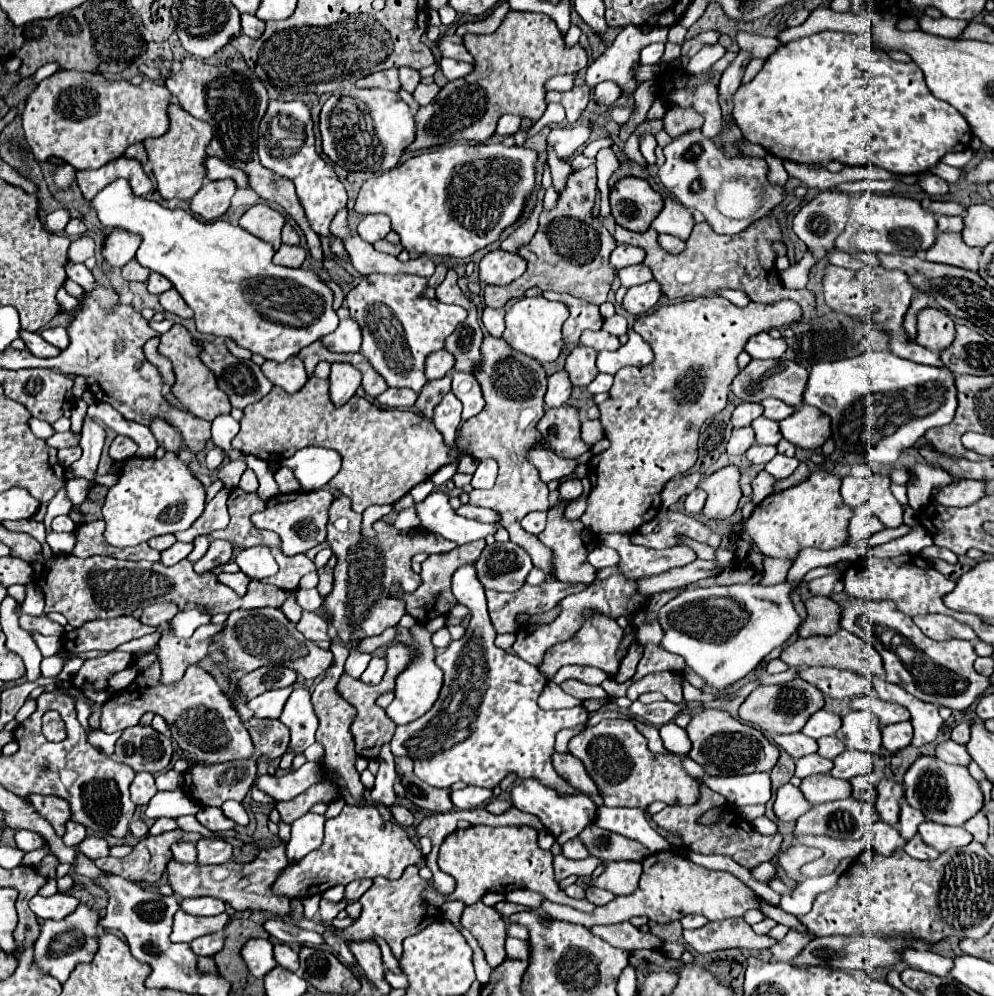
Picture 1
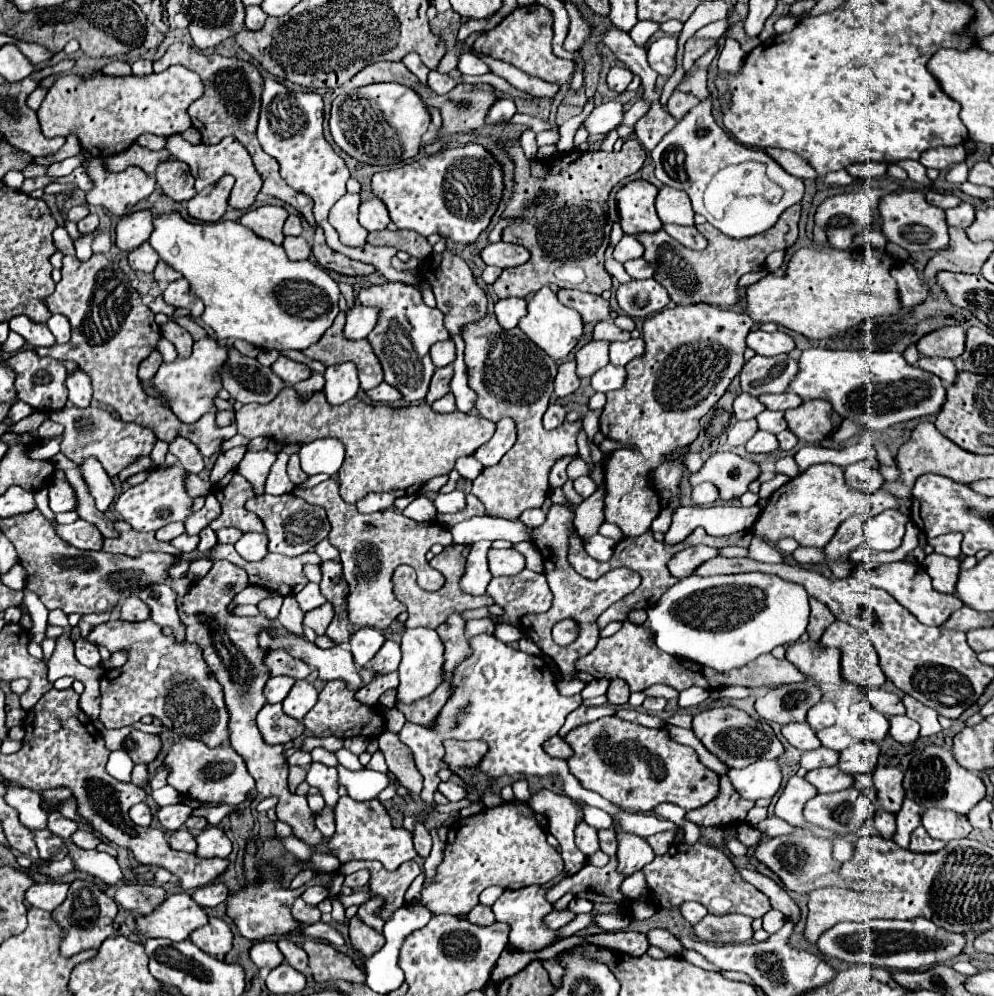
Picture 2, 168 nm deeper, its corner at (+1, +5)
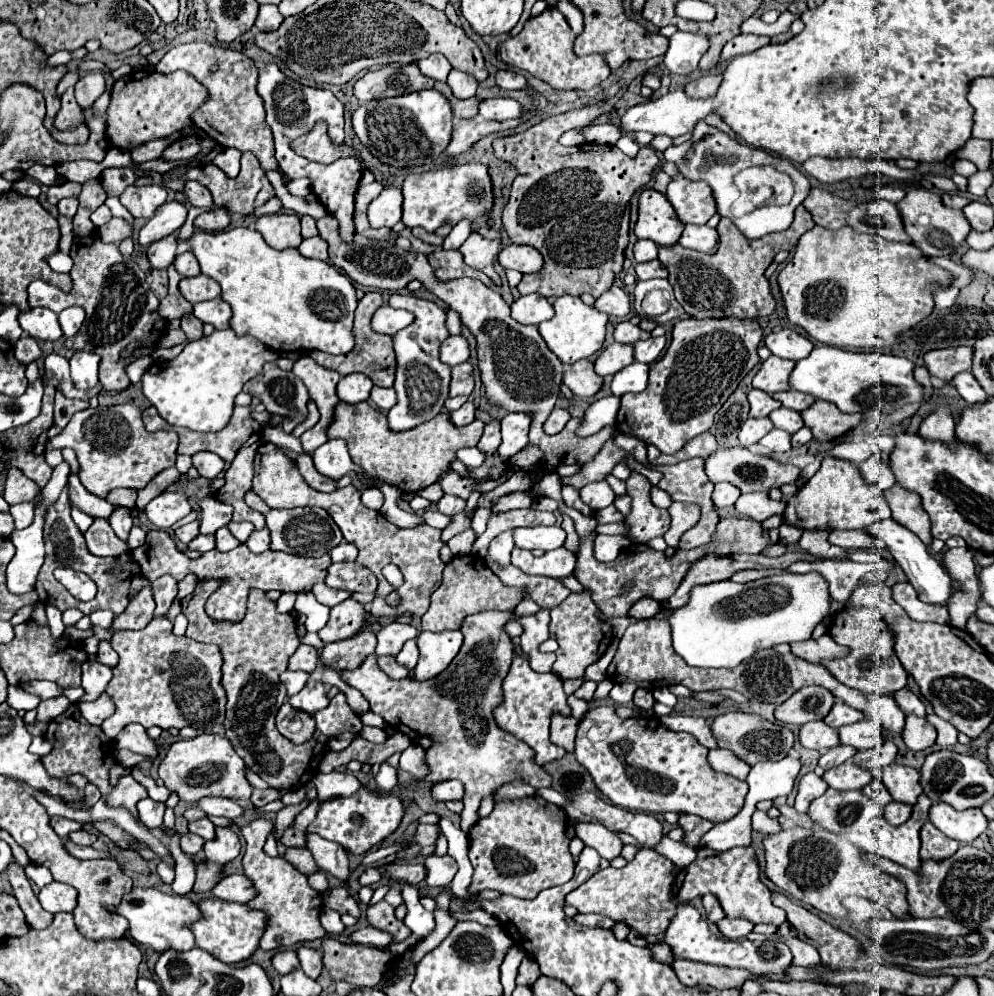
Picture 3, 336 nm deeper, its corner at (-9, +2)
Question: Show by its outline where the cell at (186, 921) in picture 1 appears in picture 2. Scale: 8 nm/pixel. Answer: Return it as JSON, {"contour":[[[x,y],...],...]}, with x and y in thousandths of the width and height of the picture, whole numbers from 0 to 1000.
{"contour":[[[182,896],[182,898],[166,902],[166,906],[162,906],[154,916],[134,920],[134,936],[146,942],[170,942],[174,946],[184,946],[190,942],[190,938],[196,932],[204,930],[206,926],[208,926],[206,914],[200,908],[196,908],[190,898]]]}

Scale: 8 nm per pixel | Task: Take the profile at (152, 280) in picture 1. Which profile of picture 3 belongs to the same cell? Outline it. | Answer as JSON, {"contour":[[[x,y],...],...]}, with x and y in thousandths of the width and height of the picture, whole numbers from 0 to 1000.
{"contour":[[[190,252],[178,256],[176,262],[174,262],[174,266],[176,266],[176,270],[178,270],[178,274],[180,274],[182,278],[198,278],[198,276],[202,274],[198,260],[196,260]]]}

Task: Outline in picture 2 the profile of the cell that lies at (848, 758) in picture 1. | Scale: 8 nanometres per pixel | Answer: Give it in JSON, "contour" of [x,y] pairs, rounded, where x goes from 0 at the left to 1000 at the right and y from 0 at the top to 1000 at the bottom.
{"contour":[[[868,743],[868,745],[862,745],[862,747],[854,749],[852,753],[848,753],[842,769],[848,775],[860,779],[860,777],[876,775],[882,767],[882,761],[884,761],[884,749],[880,745]]]}

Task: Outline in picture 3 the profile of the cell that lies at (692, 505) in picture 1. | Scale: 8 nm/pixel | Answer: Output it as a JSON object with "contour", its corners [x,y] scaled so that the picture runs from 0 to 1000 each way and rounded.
{"contour":[[[721,485],[719,493],[717,493],[717,505],[721,509],[733,509],[733,507],[737,507],[741,503],[743,497],[745,495],[743,495],[743,491],[739,487],[735,487],[735,485]]]}

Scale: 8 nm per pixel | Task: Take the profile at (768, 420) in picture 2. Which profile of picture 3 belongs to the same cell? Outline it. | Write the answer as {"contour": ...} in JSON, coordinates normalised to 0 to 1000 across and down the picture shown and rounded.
{"contour":[[[786,409],[786,411],[778,413],[778,415],[774,417],[774,421],[778,423],[778,427],[780,427],[780,429],[784,429],[784,431],[788,431],[788,433],[796,435],[796,437],[798,437],[798,435],[802,435],[802,433],[808,429],[806,415],[804,415],[804,413],[790,411],[790,409]]]}

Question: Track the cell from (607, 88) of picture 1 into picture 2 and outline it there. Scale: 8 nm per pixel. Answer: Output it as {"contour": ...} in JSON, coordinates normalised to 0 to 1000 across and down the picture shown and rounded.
{"contour":[[[619,66],[611,74],[613,88],[619,90],[619,92],[629,92],[631,86],[635,84],[635,80],[637,80],[637,72],[633,68],[629,68],[629,66]]]}

